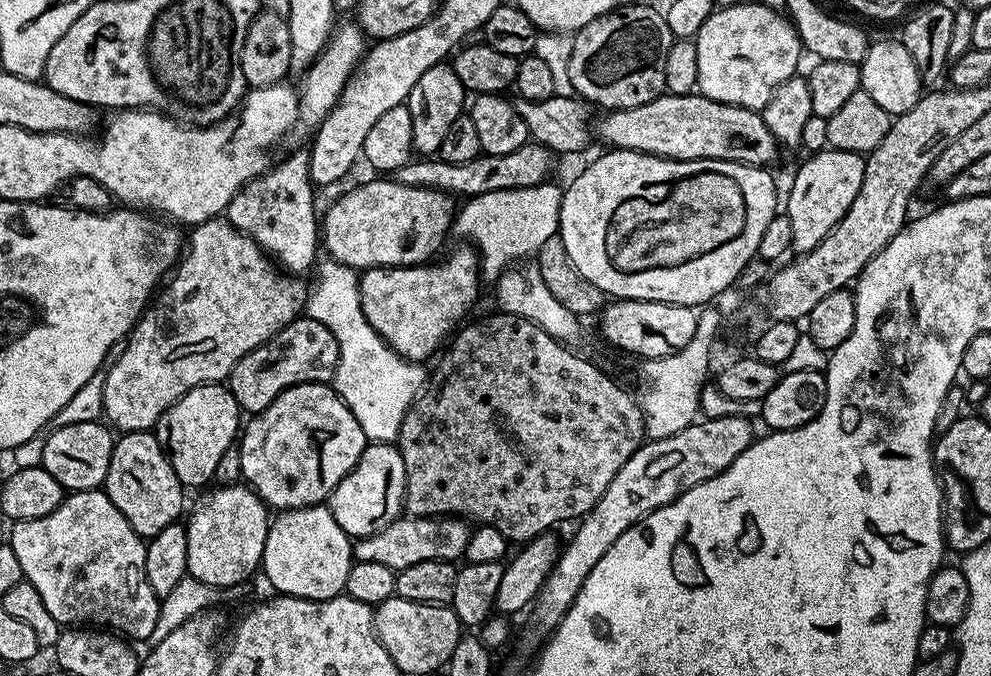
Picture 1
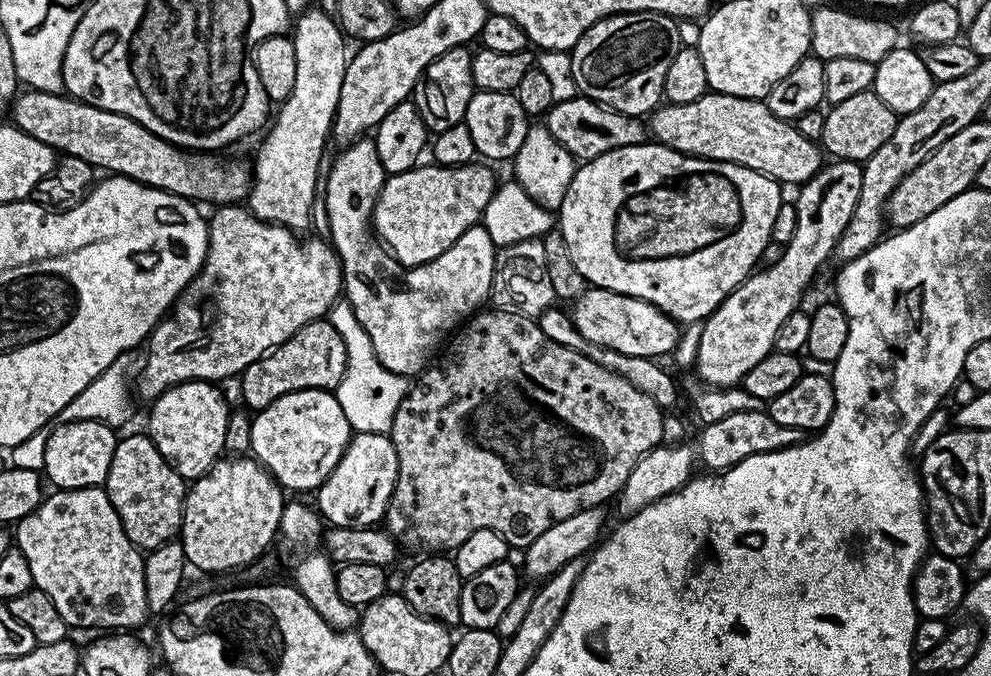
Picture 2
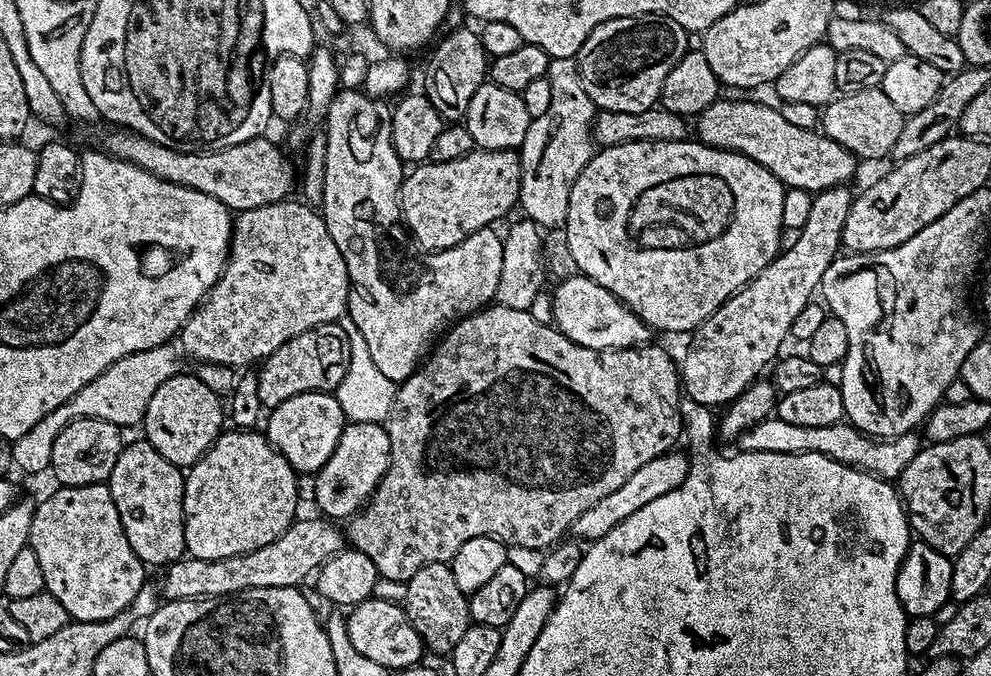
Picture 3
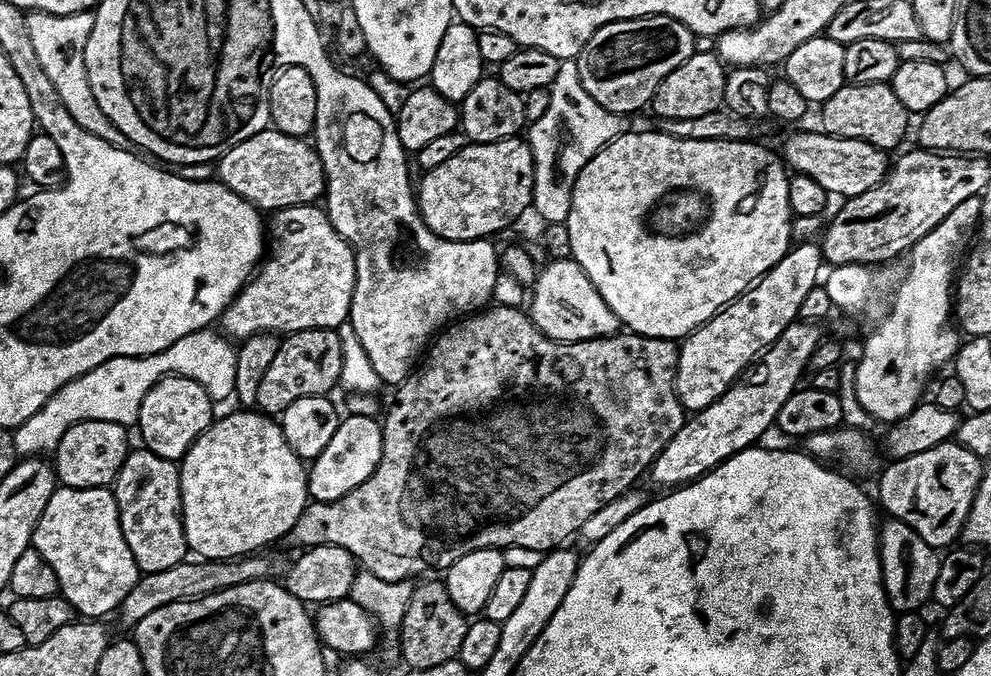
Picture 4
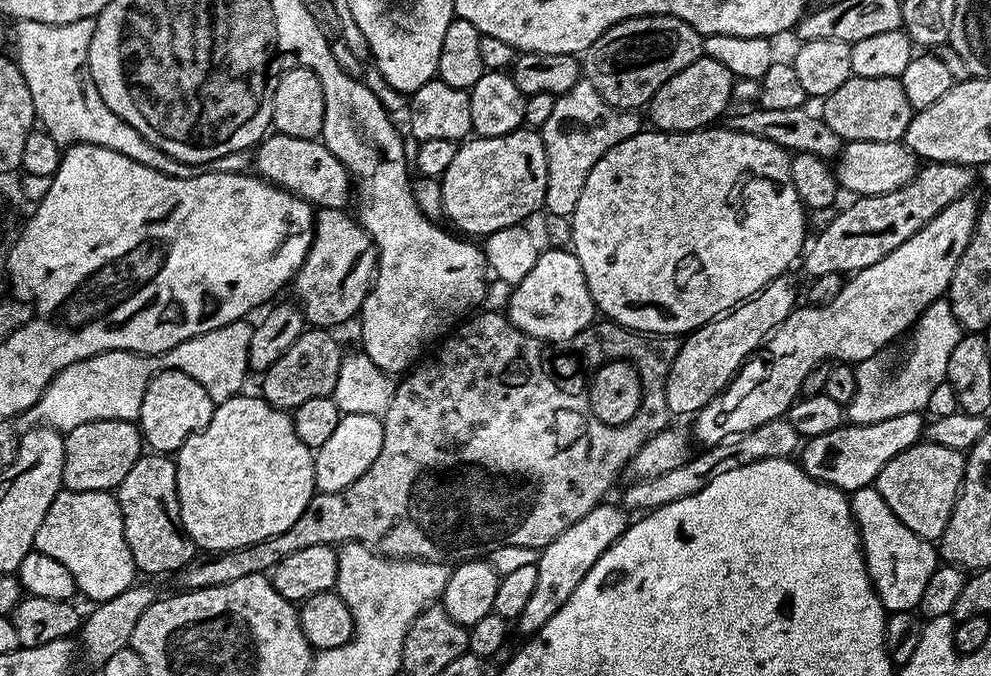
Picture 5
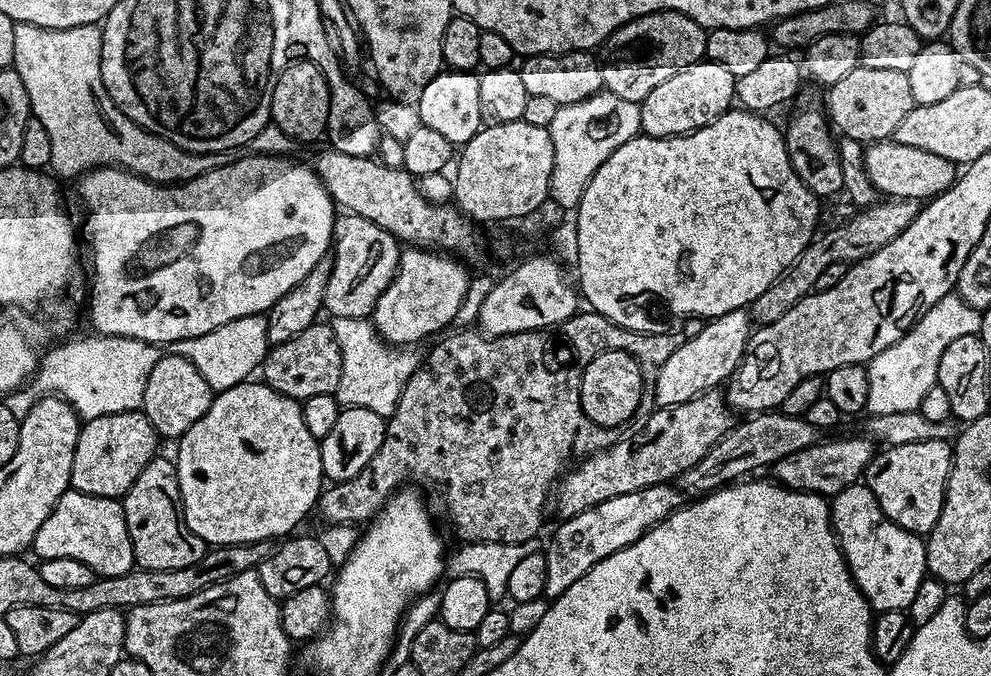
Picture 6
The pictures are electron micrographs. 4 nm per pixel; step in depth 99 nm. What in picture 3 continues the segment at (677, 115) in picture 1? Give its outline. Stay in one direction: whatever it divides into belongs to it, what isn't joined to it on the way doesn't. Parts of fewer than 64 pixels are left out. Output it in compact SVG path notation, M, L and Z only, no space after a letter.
M716 100L695 117L695 139L711 148L737 152L770 170L774 178L789 188L801 188L813 194L828 188L844 186L856 172L857 157L838 146L823 131L799 128L782 118L779 107L759 104L756 100Z

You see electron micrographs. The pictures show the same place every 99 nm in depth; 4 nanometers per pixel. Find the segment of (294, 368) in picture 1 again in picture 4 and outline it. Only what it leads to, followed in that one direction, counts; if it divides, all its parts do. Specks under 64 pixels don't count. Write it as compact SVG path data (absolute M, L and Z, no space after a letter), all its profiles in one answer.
M311 328L301 332L289 332L281 339L278 354L274 354L266 374L262 374L262 382L258 385L258 398L255 407L265 414L279 414L290 406L290 402L298 402L298 398L311 396L328 396L332 387L340 384L342 370L342 342L340 333L334 328Z

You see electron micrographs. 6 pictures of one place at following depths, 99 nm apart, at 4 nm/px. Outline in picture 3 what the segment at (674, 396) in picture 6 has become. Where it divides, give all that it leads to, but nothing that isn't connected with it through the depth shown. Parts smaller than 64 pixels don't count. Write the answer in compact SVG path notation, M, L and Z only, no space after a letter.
M837 186L815 193L810 206L810 218L806 226L795 233L796 241L789 248L787 245L775 260L769 262L766 270L759 272L749 284L733 294L709 320L705 320L695 329L691 337L692 349L685 354L684 364L682 360L682 388L688 398L704 405L727 406L754 383L763 373L760 371L764 367L767 369L781 355L780 347L783 346L784 339L789 339L794 318L798 318L802 306L809 304L817 295L822 274L826 274L826 270L841 251L840 235L844 229L846 214L850 214L850 206L854 199L854 192L850 189L848 186Z

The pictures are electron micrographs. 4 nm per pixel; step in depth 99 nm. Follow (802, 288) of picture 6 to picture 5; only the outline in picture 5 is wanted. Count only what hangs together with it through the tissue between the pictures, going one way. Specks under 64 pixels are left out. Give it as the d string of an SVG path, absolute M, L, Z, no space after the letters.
M925 163L917 167L916 176L906 186L898 190L890 190L890 194L878 194L877 196L862 196L853 199L853 204L849 208L844 208L816 237L807 241L806 247L802 253L802 265L808 278L815 278L822 274L855 274L863 270L866 266L874 266L890 250L902 246L906 238L913 236L918 229L926 226L934 214L946 210L950 202L954 202L958 197L965 195L972 184L973 169L966 164L933 164Z

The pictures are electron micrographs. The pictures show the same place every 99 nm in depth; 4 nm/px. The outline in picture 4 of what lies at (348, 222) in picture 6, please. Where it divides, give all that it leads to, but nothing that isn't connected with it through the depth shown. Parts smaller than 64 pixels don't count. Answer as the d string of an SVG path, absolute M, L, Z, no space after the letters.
M316 204L281 208L273 211L271 216L272 249L265 260L263 257L262 263L255 269L248 283L228 303L227 310L220 315L219 327L225 336L236 342L243 342L256 332L287 334L311 328L339 329L340 325L347 321L356 285L352 247L340 237L338 230L334 230L327 211Z

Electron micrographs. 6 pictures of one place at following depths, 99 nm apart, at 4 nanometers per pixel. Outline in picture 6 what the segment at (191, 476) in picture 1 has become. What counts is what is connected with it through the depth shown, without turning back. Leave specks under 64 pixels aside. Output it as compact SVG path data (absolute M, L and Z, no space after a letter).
M171 354L161 355L160 361L150 370L150 378L146 378L146 394L144 395L143 413L147 420L156 428L157 437L173 436L179 438L210 410L212 397L214 393L212 388L198 374L194 362L190 362L181 356Z

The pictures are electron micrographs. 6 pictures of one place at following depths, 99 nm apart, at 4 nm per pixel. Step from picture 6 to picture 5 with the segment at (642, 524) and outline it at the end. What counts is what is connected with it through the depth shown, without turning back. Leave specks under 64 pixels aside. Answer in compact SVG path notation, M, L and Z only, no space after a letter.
M601 502L586 518L578 518L574 526L562 530L554 542L550 542L544 548L539 549L536 565L538 566L538 582L534 586L534 594L526 601L526 608L518 618L518 625L524 631L524 634L535 634L539 632L554 614L574 594L578 582L586 578L590 566L598 562L598 558L607 548L612 545L624 531L627 530L630 523L630 516L623 507Z

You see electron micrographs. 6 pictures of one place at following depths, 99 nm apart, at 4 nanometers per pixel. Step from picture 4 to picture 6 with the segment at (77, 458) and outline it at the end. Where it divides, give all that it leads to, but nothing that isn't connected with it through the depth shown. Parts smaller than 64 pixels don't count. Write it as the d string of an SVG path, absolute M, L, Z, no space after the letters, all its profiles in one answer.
M140 410L106 414L102 418L83 421L74 446L71 487L91 496L123 497L130 486L134 486L138 474L142 474L144 467L157 455L156 443L156 428Z

